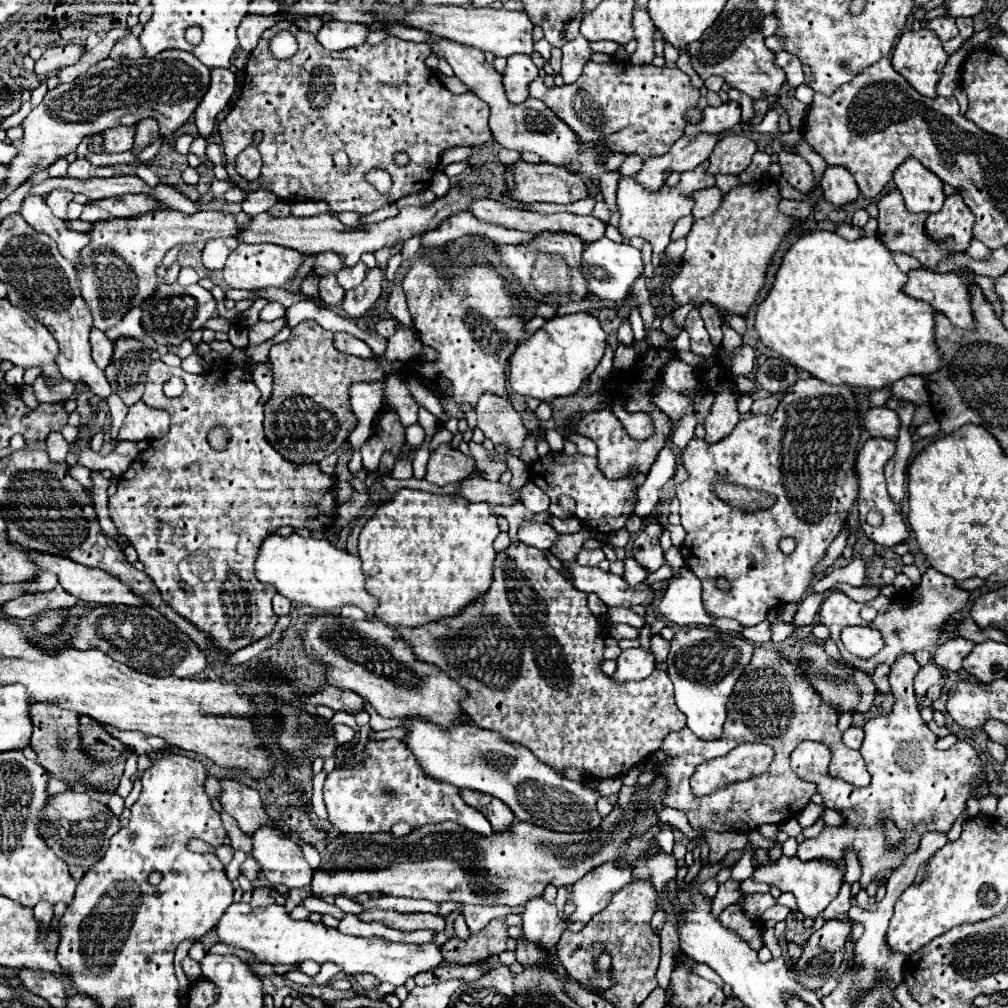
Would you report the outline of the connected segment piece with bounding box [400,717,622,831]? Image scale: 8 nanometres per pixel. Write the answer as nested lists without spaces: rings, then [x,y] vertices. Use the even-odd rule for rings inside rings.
[[[404,717],[400,727],[406,729],[406,737],[402,739],[404,745],[416,755],[418,765],[428,777],[460,789],[466,787],[488,793],[504,801],[516,819],[554,831],[570,831],[574,827],[584,831],[588,827],[598,827],[602,819],[596,811],[598,797],[617,794],[622,787],[620,777],[600,779],[596,791],[582,787],[540,763],[526,747],[478,725],[456,725],[446,729],[424,717]]]

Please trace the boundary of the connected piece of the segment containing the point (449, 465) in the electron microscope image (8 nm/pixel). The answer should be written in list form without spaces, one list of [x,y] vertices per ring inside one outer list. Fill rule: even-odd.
[[[442,443],[430,453],[426,479],[442,487],[446,483],[468,477],[472,471],[476,471],[476,459],[472,455],[464,455],[450,443]]]

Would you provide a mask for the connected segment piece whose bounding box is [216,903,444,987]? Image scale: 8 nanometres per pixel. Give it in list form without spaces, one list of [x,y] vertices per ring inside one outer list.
[[[232,903],[228,911],[222,915],[220,923],[216,925],[216,935],[220,943],[246,949],[256,959],[270,965],[294,965],[308,959],[316,963],[332,961],[340,965],[346,975],[354,977],[358,973],[370,973],[378,977],[382,983],[392,983],[396,987],[404,985],[408,977],[414,977],[420,971],[428,971],[444,963],[440,947],[436,943],[404,945],[386,941],[382,937],[352,937],[340,933],[338,929],[326,927],[324,923],[312,923],[308,919],[294,921],[282,905],[252,909],[248,903]]]

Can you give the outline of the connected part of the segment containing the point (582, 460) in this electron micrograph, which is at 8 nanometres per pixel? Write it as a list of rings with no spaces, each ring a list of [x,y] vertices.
[[[548,453],[546,457],[540,457],[536,463],[530,465],[530,481],[536,483],[550,497],[552,503],[548,511],[554,517],[560,517],[560,519],[570,517],[570,511],[562,511],[562,507],[558,505],[560,495],[568,495],[576,501],[576,511],[572,515],[576,515],[592,531],[600,531],[600,533],[612,533],[622,529],[626,519],[632,515],[634,501],[636,501],[636,489],[632,485],[632,479],[634,479],[634,473],[620,481],[606,479],[604,473],[598,469],[598,461],[582,453],[576,453],[576,455]]]

